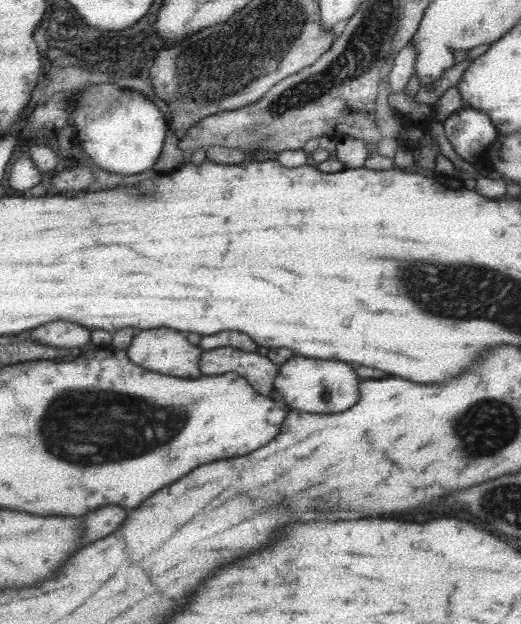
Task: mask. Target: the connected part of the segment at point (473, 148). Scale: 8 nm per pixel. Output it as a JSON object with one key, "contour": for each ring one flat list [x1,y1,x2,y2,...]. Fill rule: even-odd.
{"contour":[[465,103,452,112,442,123,446,139,458,157,468,163,476,163,494,139,496,129,490,118,482,115,481,110,466,109]]}

